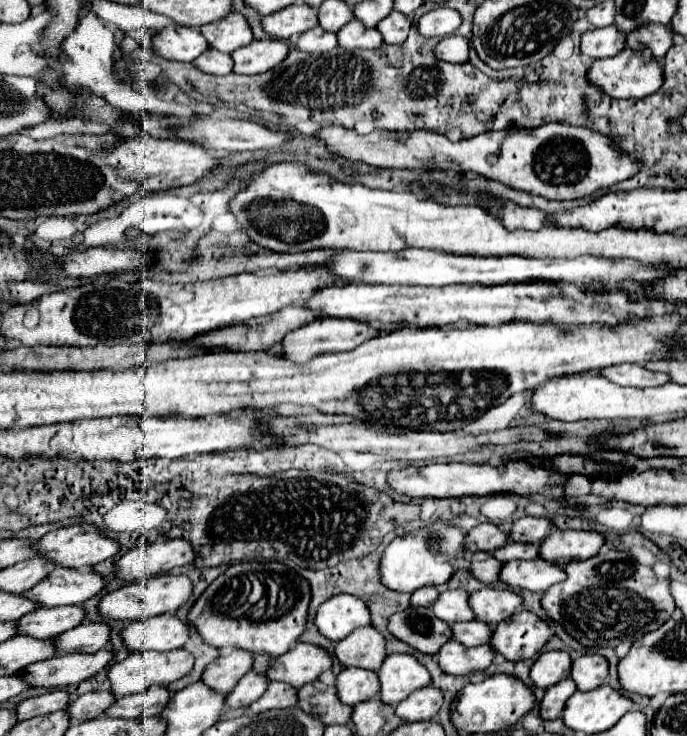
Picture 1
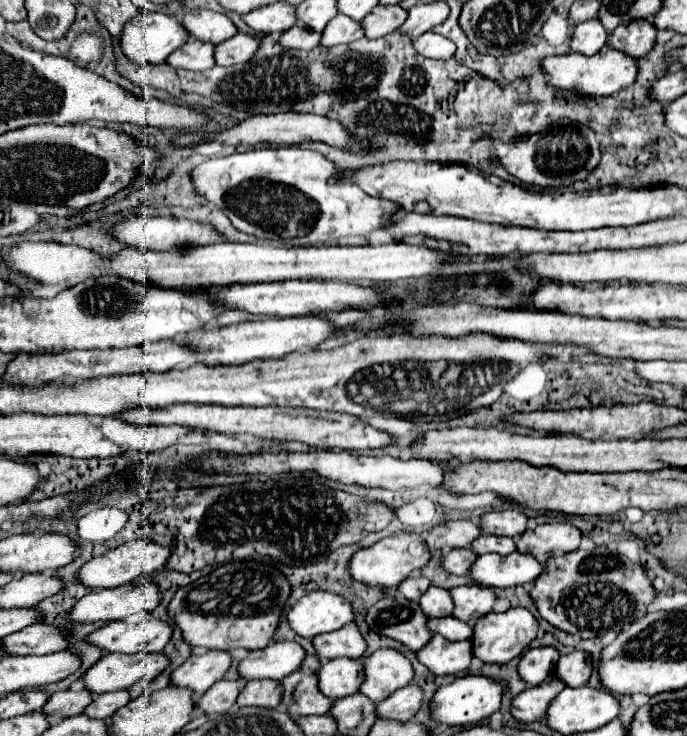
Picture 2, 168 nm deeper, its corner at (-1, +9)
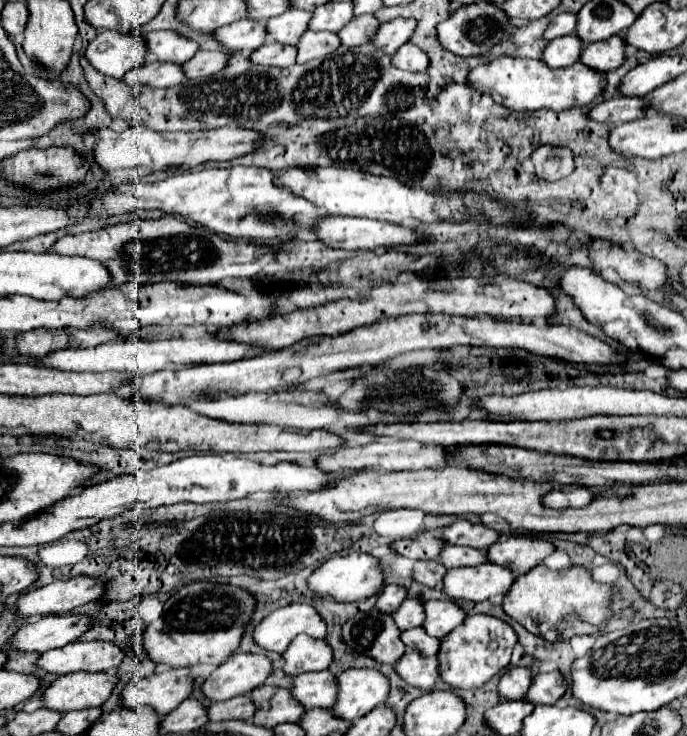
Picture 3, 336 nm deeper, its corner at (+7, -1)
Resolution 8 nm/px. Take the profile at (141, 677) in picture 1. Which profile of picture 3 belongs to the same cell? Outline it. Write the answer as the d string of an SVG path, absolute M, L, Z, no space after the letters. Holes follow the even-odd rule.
M114 672L60 676L44 692L46 708L70 712L70 710L102 706L110 698L116 684L118 684L118 676Z

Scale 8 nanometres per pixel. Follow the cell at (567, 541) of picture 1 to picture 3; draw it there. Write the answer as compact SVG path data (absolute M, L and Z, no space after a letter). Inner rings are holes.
M510 536L508 540L500 540L488 548L488 560L498 566L510 568L514 574L526 574L532 566L542 564L546 556L550 556L556 546L548 540L530 540Z

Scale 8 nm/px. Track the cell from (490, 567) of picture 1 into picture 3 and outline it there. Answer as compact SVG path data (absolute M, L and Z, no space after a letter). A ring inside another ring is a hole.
M418 560L414 564L414 572L412 572L412 578L420 584L426 584L430 588L436 588L442 580L444 580L444 574L448 570L444 566L440 566L440 562L424 562L424 560Z

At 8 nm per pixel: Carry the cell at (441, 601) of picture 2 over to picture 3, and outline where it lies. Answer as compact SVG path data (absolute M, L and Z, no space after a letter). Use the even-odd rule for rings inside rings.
M408 598L402 606L392 614L394 622L400 630L410 630L424 624L424 604L418 598Z

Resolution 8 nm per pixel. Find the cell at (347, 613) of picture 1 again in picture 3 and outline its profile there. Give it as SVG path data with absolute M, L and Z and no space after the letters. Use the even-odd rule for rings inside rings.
M288 604L266 616L254 630L254 640L272 652L284 652L292 638L308 634L312 638L326 638L324 618L312 606Z

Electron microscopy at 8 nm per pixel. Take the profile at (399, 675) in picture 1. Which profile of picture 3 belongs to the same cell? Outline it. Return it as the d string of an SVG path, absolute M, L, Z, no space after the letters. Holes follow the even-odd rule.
M352 668L338 676L338 704L334 706L334 714L344 720L358 720L376 706L384 704L390 690L390 680L376 668Z

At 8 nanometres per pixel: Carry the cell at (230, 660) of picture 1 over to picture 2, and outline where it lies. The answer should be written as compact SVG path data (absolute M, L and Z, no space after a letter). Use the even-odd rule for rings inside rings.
M206 650L192 654L170 674L170 684L178 688L188 688L196 696L202 696L216 680L222 680L224 672L230 668L230 654L220 650Z

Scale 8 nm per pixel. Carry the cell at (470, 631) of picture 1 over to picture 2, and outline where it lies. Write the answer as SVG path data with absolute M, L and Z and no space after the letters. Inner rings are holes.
M452 616L448 618L430 618L428 620L428 630L432 634L440 634L446 640L468 640L472 638L472 626L464 624Z

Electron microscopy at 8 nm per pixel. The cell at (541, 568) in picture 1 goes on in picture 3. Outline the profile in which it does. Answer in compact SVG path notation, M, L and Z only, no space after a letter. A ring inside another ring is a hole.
M488 562L484 566L448 570L442 590L452 600L482 602L506 594L514 580L516 576L512 576L512 570Z

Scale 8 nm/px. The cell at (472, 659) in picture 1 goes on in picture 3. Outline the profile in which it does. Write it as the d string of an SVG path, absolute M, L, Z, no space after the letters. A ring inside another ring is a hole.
M406 650L406 654L396 662L396 672L410 684L422 690L432 690L440 678L440 662L436 656L424 658L416 650Z

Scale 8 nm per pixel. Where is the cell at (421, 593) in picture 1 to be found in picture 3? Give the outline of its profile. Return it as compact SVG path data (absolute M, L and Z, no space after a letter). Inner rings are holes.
M386 584L382 588L382 594L378 594L378 602L376 606L386 612L386 614L394 614L400 606L400 602L404 602L408 598L408 590L404 590L404 586L398 584Z

